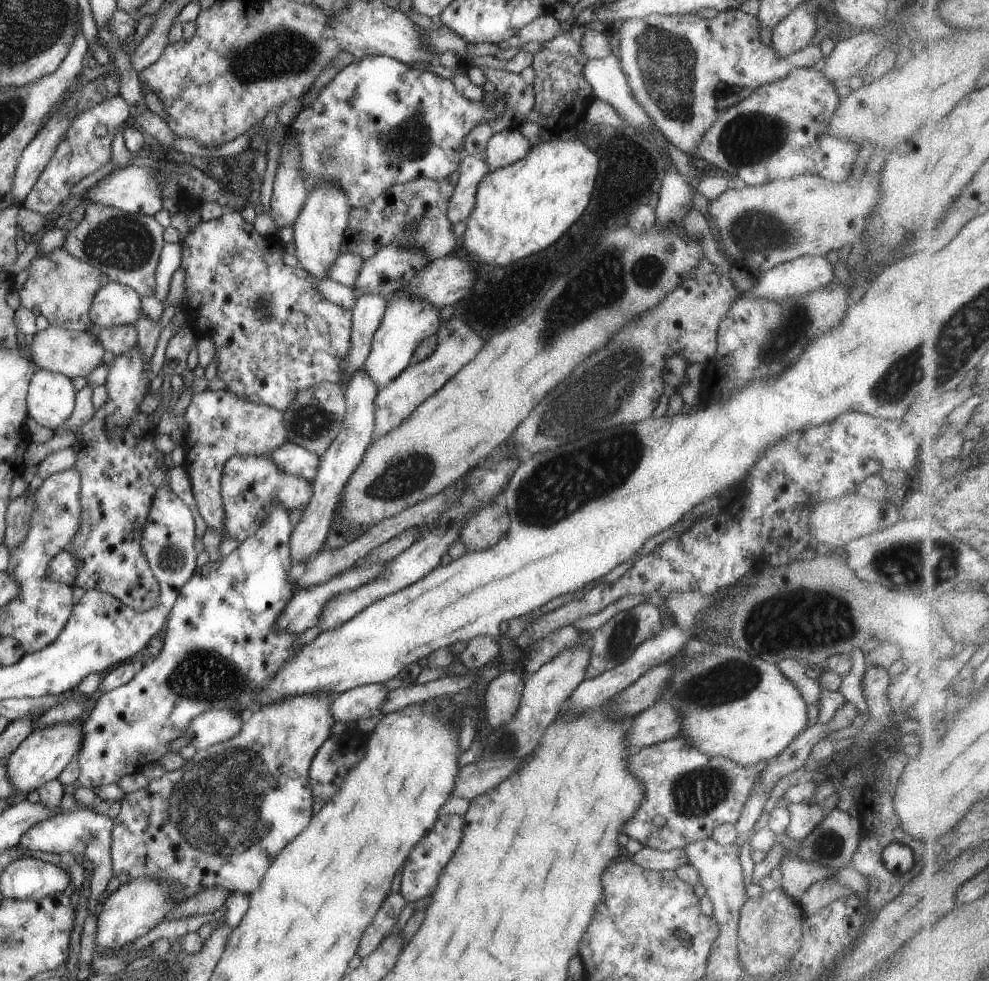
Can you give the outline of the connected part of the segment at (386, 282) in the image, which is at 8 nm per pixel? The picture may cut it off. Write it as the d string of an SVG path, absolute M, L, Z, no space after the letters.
M385 246L371 257L365 258L351 290L364 294L390 296L411 280L411 276L421 270L428 258L421 250L403 250L397 246Z

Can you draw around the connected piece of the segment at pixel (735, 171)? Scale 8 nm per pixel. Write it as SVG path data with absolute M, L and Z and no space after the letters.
M817 67L791 70L787 76L757 88L746 98L722 111L703 132L689 158L701 160L702 164L711 164L728 176L736 176L745 185L761 185L800 175L816 175L832 182L842 182L850 176L851 164L855 162L861 145L825 134L827 120L839 102L835 88L836 85L827 80Z

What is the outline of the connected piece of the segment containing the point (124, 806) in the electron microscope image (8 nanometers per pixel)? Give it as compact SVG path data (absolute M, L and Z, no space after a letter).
M309 692L309 694L289 696L289 698L277 700L273 704L267 704L261 710L256 710L245 716L241 724L241 730L235 736L231 736L229 740L213 744L205 749L196 750L195 754L189 760L186 760L180 768L164 772L159 778L149 780L145 788L125 794L121 798L120 810L113 819L113 827L110 833L112 872L120 884L131 882L135 878L157 878L159 882L167 884L167 890L172 890L175 904L180 904L203 888L224 888L229 891L229 894L238 892L249 896L251 891L255 890L262 879L263 873L275 860L277 854L311 822L312 806L315 800L309 787L308 769L315 752L330 736L329 730L334 722L331 714L329 714L329 704L337 696L337 694L327 694L327 692Z

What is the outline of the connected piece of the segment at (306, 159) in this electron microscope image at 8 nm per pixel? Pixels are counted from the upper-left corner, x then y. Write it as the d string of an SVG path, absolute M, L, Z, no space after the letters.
M367 55L359 60L354 58L335 74L317 98L313 98L305 108L301 107L287 128L299 146L304 186L309 191L313 184L331 180L331 184L342 188L351 208L360 208L371 203L395 182L401 184L419 178L446 179L457 171L462 161L458 150L467 134L485 125L491 128L493 120L505 110L503 96L496 95L494 105L487 105L483 98L473 102L459 96L449 80L431 72L409 68L381 55Z

